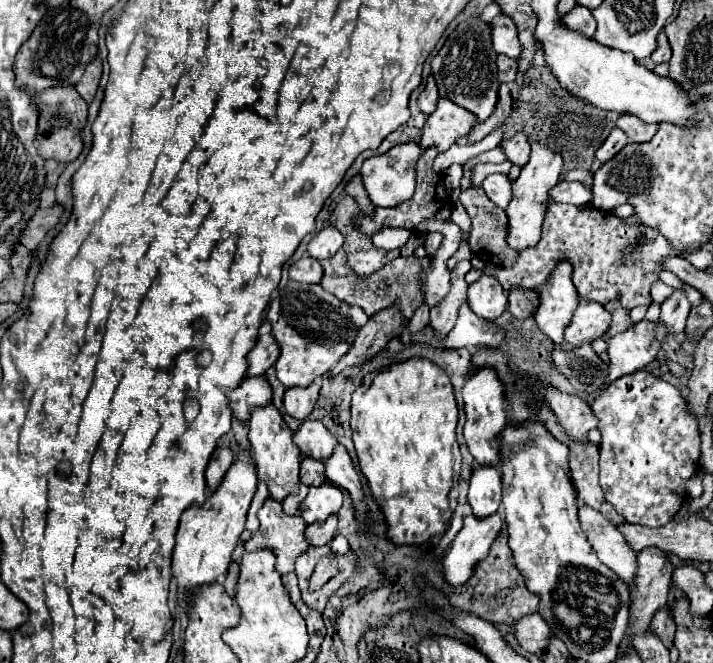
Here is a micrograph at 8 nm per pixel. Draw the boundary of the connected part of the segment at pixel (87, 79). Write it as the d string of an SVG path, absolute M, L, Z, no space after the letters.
M92 60L92 64L88 64L88 68L84 70L84 76L78 80L76 90L78 94L90 104L94 100L94 94L98 90L98 82L100 82L100 74L102 74L102 64L100 60Z

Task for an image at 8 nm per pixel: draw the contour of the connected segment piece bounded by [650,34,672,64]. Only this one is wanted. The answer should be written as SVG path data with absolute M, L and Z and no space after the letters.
M664 34L658 36L658 48L656 52L650 56L654 64L662 64L662 62L668 62L672 56L672 50L670 50L670 44L668 44L668 38Z

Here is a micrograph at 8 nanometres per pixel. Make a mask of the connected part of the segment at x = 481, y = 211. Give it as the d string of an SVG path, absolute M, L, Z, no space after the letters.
M464 188L460 194L460 202L466 208L468 216L472 218L472 232L468 238L468 244L474 252L474 256L478 256L480 260L484 260L486 264L498 264L498 266L512 266L518 258L518 252L514 252L508 244L506 244L506 212L496 208L496 204L492 204L488 200L488 196L484 194L482 188Z

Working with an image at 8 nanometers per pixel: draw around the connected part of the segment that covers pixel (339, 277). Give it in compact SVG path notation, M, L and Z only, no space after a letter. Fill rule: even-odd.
M340 248L340 252L336 252L336 256L326 258L322 262L322 266L324 266L324 278L322 278L320 286L326 292L332 292L336 298L340 298L340 300L344 300L344 302L348 302L352 306L360 306L368 316L374 316L376 312L380 312L384 308L400 304L402 316L406 320L410 320L412 314L414 314L414 310L424 302L424 298L420 294L420 272L424 268L428 268L428 264L430 264L428 256L426 258L416 258L416 256L404 258L404 256L398 256L396 260L390 260L378 272L370 274L368 280L366 280L366 276L358 276L356 272L352 272L352 268L348 268L346 252ZM414 280L416 280L416 284L414 284Z

